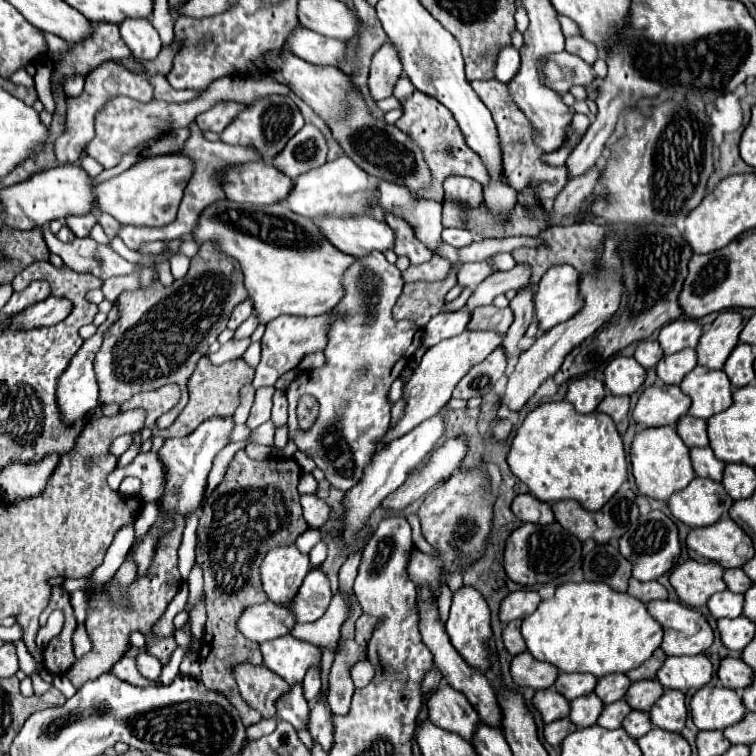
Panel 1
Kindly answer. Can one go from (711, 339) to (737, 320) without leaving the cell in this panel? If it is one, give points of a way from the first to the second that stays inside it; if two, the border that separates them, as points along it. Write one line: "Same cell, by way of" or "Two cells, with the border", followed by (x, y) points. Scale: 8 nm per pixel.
Same cell, by way of (724, 334)

